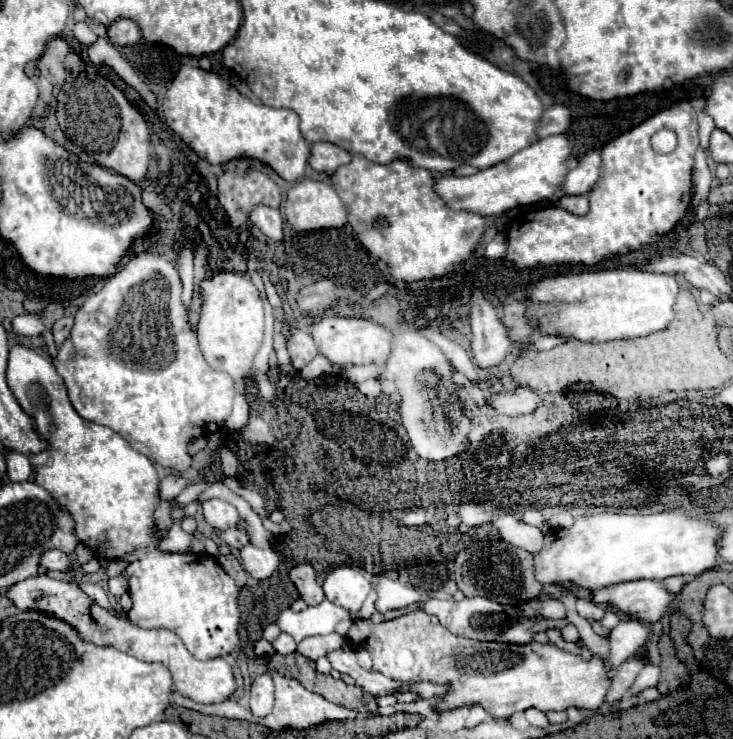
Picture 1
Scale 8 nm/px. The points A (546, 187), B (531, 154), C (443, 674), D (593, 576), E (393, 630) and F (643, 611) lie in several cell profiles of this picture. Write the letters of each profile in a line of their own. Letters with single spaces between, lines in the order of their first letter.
A B
C E
D
F

